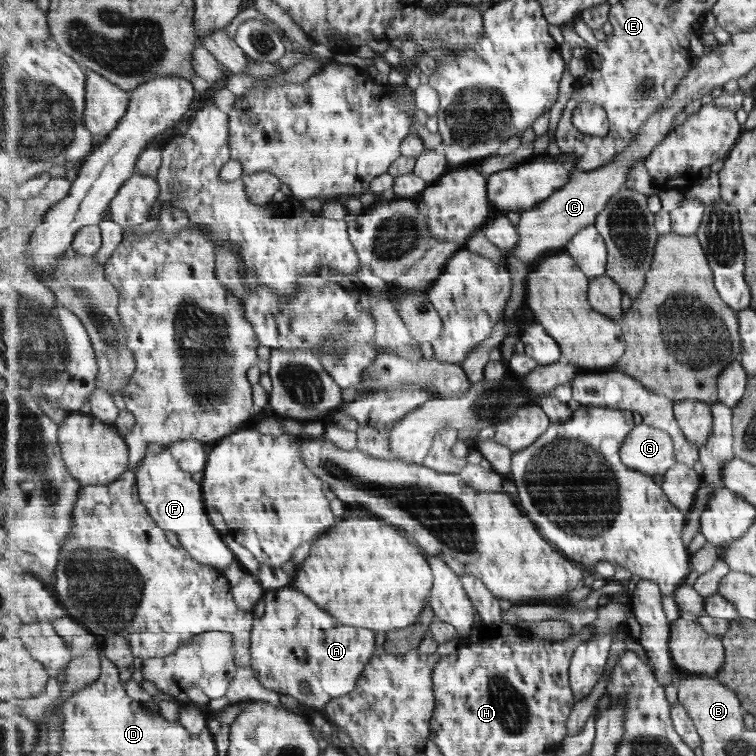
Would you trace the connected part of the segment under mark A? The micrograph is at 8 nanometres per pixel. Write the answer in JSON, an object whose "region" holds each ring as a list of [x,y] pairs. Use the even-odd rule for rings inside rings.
{"region":[[[287,587],[275,591],[267,591],[267,594],[263,597],[263,599],[265,600],[264,614],[261,618],[256,619],[254,622],[254,630],[252,631],[252,646],[250,649],[252,662],[250,666],[254,670],[255,674],[257,674],[259,682],[261,682],[261,684],[263,684],[267,690],[271,690],[271,692],[277,692],[279,694],[287,694],[287,696],[292,696],[299,702],[302,710],[307,712],[324,711],[326,705],[328,705],[333,699],[338,699],[339,697],[345,696],[346,694],[349,694],[349,692],[355,690],[359,677],[363,674],[363,671],[366,670],[367,664],[371,663],[371,661],[374,659],[375,631],[369,628],[357,628],[344,625],[343,621],[335,618],[335,616],[333,616],[330,612],[319,608],[319,605],[315,604],[314,600],[311,600],[309,596],[306,596],[305,593],[300,592],[297,589]],[[303,683],[308,686],[307,693],[301,692],[301,684]]]}

